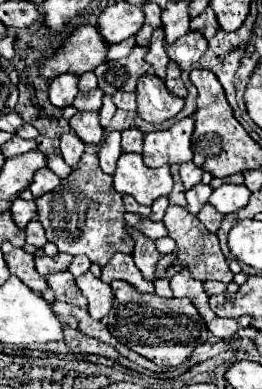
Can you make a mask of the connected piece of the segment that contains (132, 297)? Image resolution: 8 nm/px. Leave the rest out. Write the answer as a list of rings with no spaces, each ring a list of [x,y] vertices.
[[[125,281],[109,283],[115,293],[115,305],[107,315],[107,327],[111,335],[127,345],[131,351],[155,361],[157,365],[181,365],[191,351],[209,339],[209,331],[201,321],[201,315],[189,299],[163,299],[159,295],[145,295],[127,285]]]

